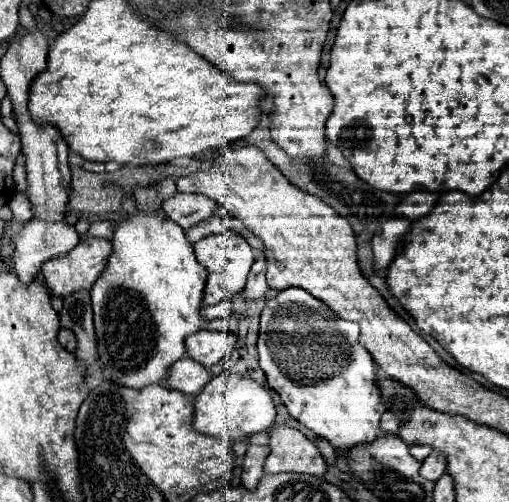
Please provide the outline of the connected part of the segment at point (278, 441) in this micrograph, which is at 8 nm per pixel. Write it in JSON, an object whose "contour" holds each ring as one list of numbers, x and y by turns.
{"contour":[[275,425,269,447,271,453,265,461,265,473,309,473,315,477,327,473,327,463,315,443,297,429]]}

